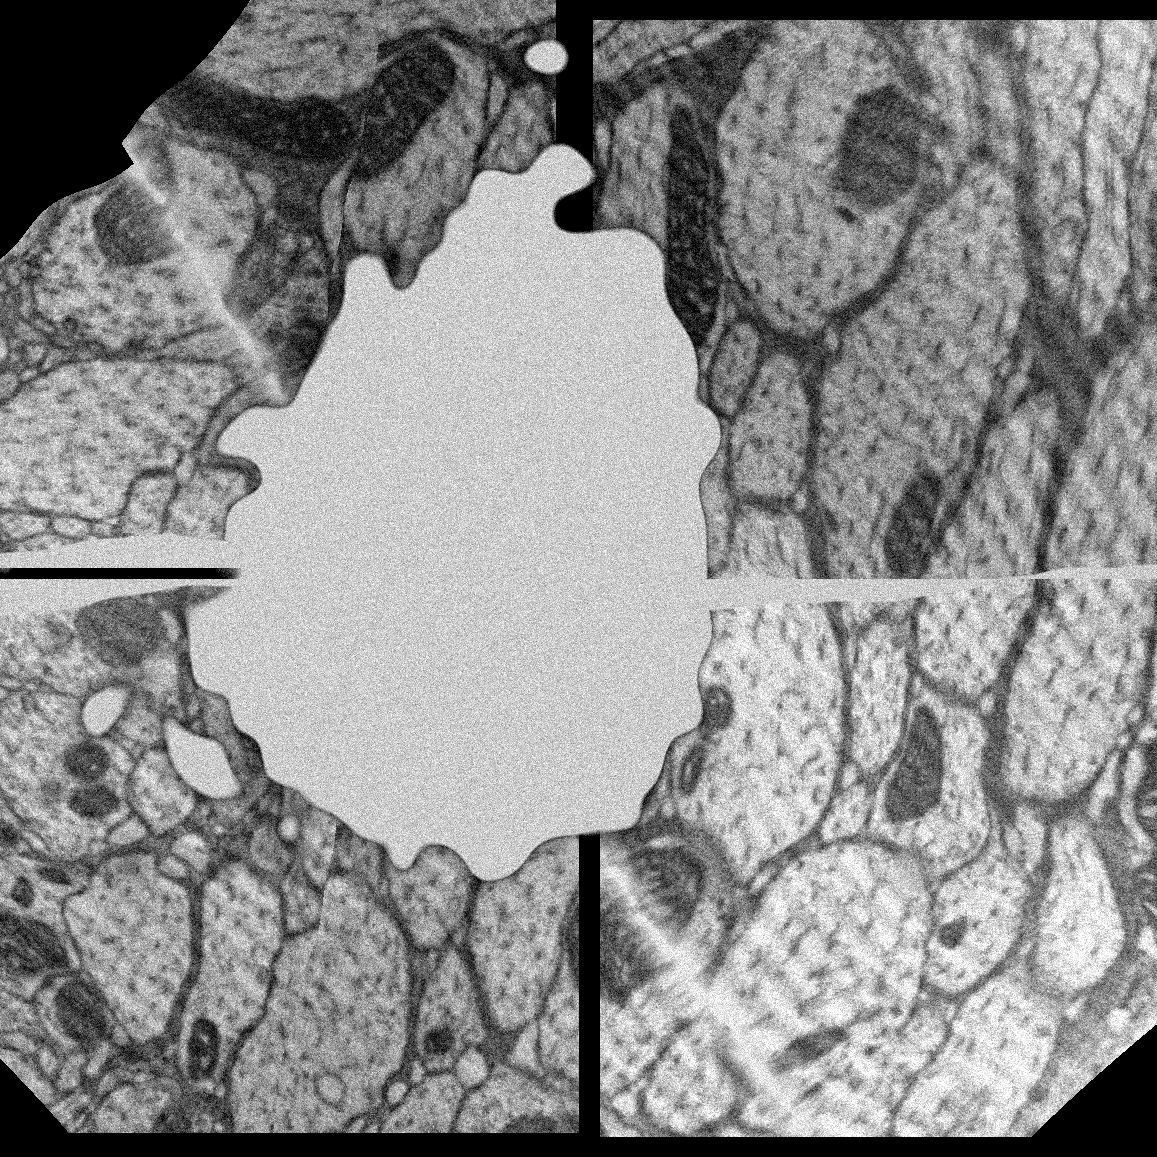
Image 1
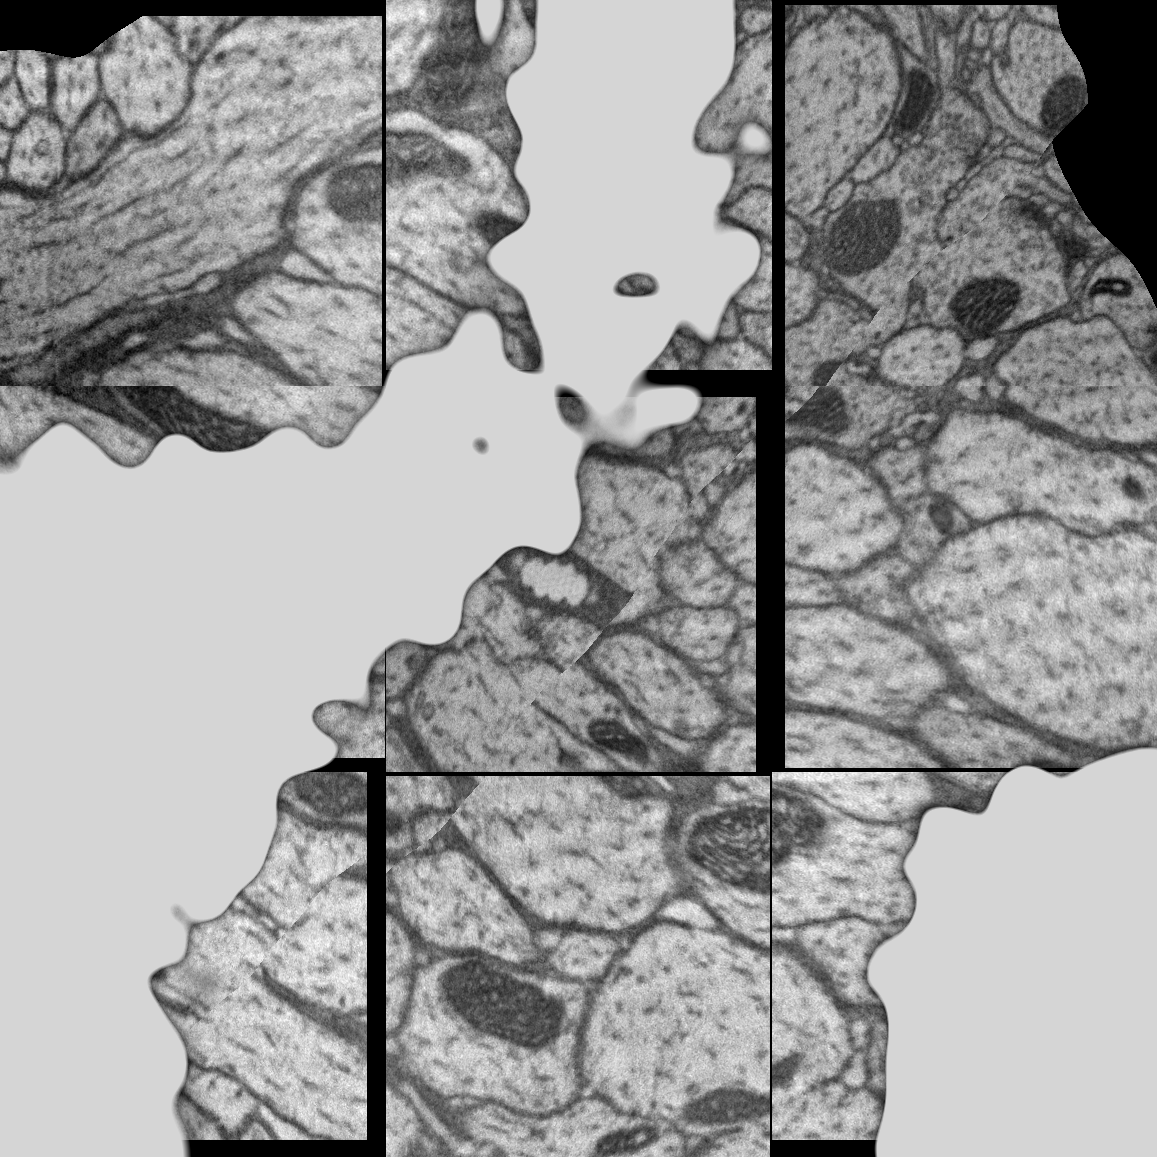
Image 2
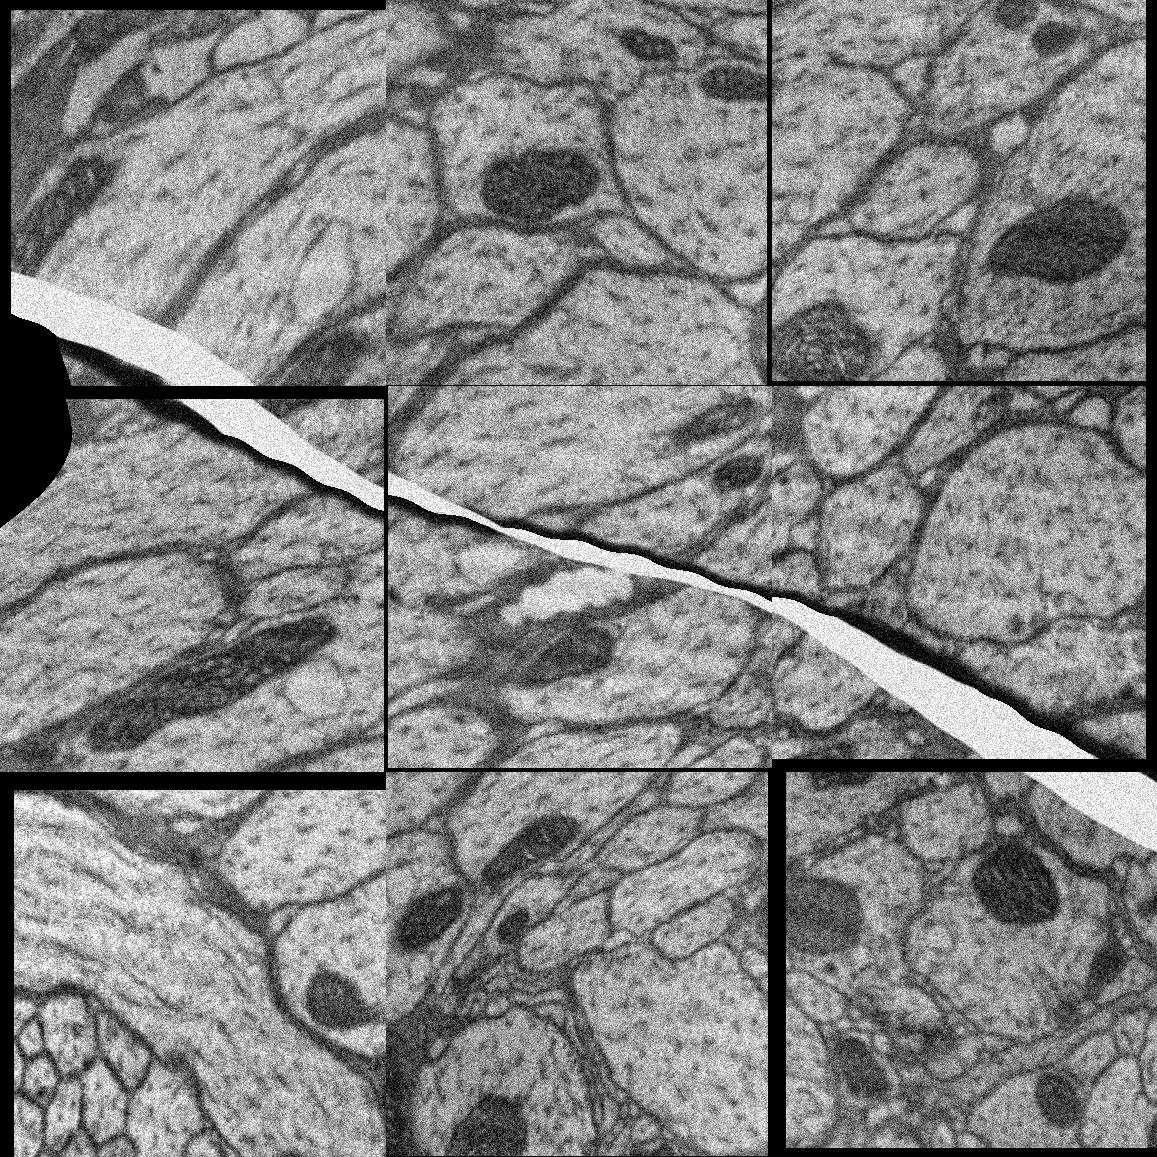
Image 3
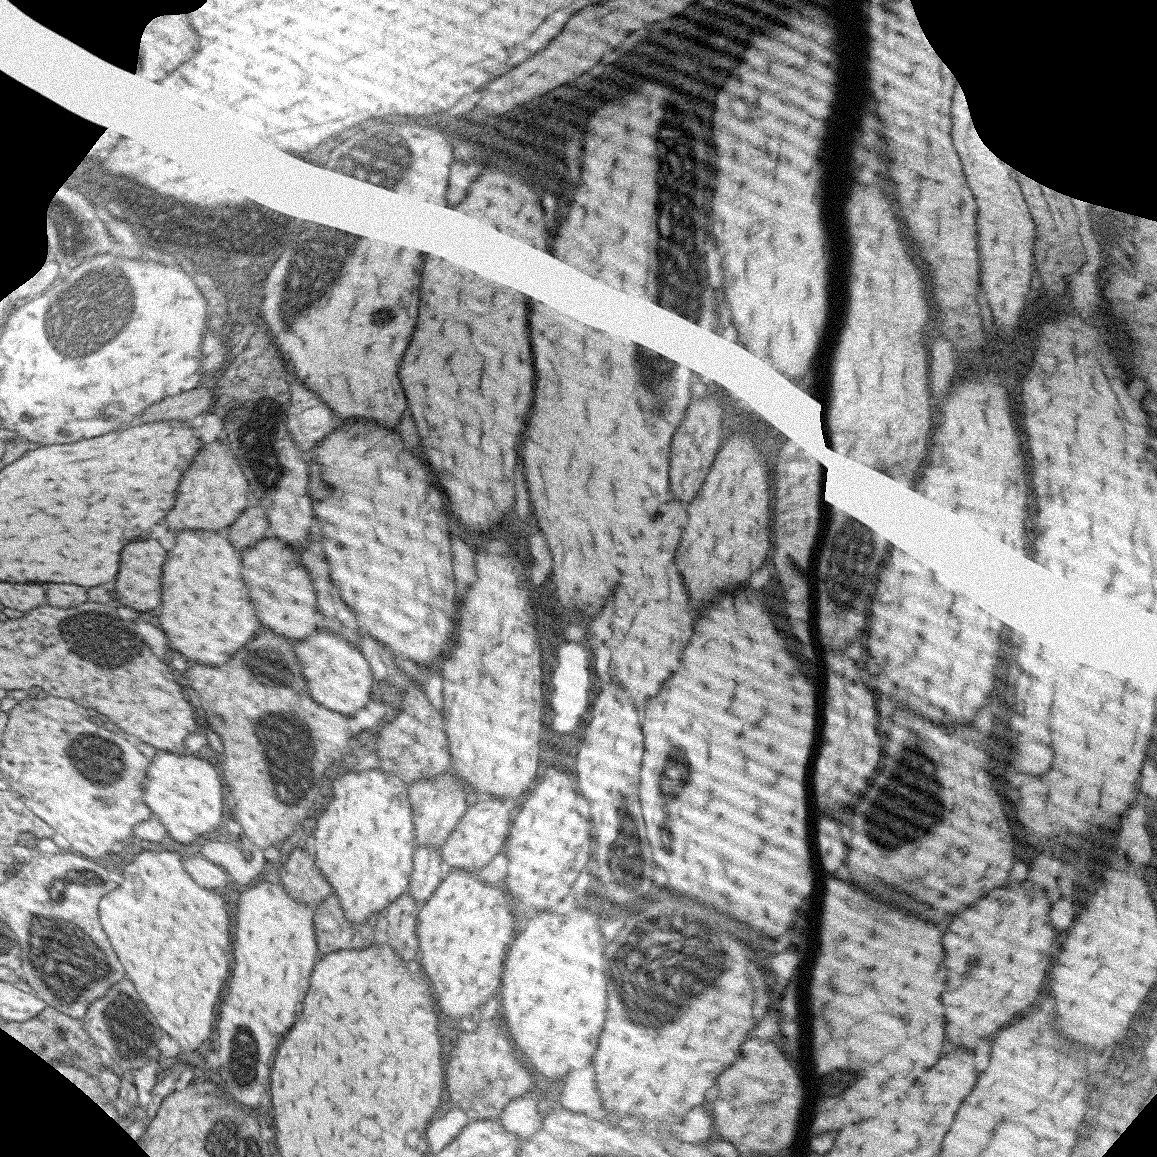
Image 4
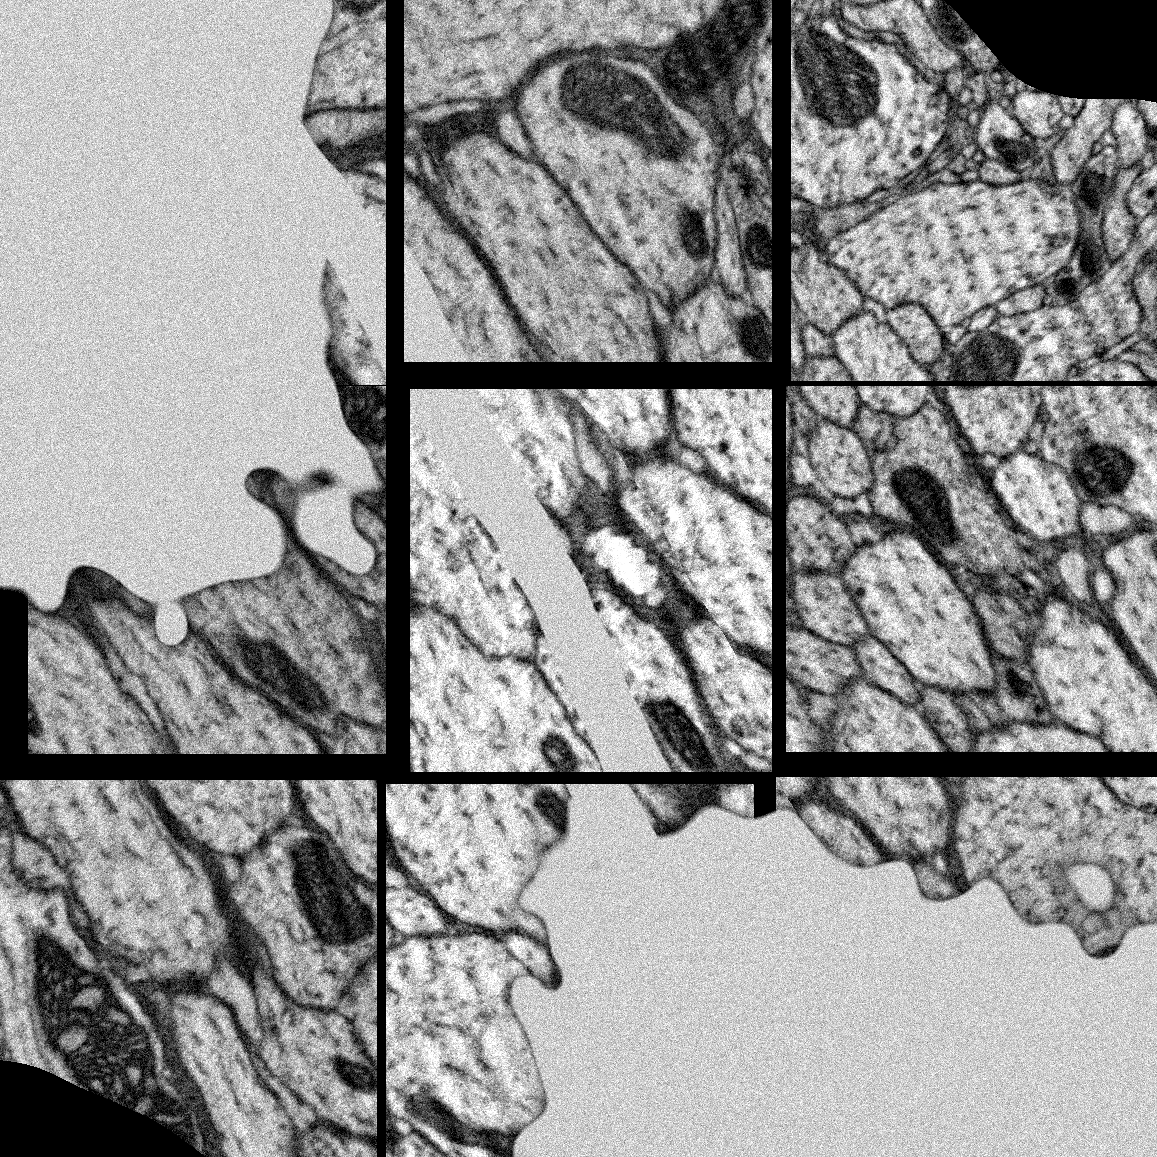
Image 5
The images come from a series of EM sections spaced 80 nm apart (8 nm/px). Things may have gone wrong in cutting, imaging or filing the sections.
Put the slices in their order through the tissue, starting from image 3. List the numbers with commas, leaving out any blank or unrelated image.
3, 2, 5, 1, 4

